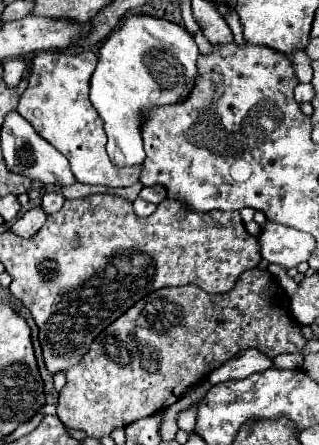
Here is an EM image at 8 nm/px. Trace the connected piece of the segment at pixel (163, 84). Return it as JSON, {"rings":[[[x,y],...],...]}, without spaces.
{"rings":[[[127,16],[127,20],[125,20],[125,24],[117,30],[117,32],[113,32],[111,36],[109,36],[109,40],[101,46],[101,50],[99,50],[99,64],[97,64],[97,70],[93,72],[93,76],[91,76],[91,104],[95,106],[95,110],[99,112],[99,116],[103,118],[103,122],[105,122],[105,134],[107,134],[107,138],[109,138],[109,142],[107,142],[107,154],[109,154],[109,158],[111,158],[111,162],[115,164],[115,166],[119,166],[119,168],[127,168],[127,166],[141,166],[143,162],[145,162],[145,148],[143,148],[143,132],[141,132],[141,128],[143,128],[143,124],[145,124],[145,112],[147,110],[151,110],[151,108],[159,108],[159,106],[167,106],[167,104],[177,104],[177,102],[183,102],[183,100],[187,100],[189,98],[189,94],[191,94],[191,90],[193,90],[193,86],[195,86],[195,78],[197,78],[197,58],[199,58],[199,50],[197,50],[197,42],[195,42],[195,38],[185,30],[185,28],[181,28],[181,26],[177,26],[177,24],[171,24],[171,22],[167,22],[167,20],[159,20],[159,18],[153,18],[153,16]]]}

